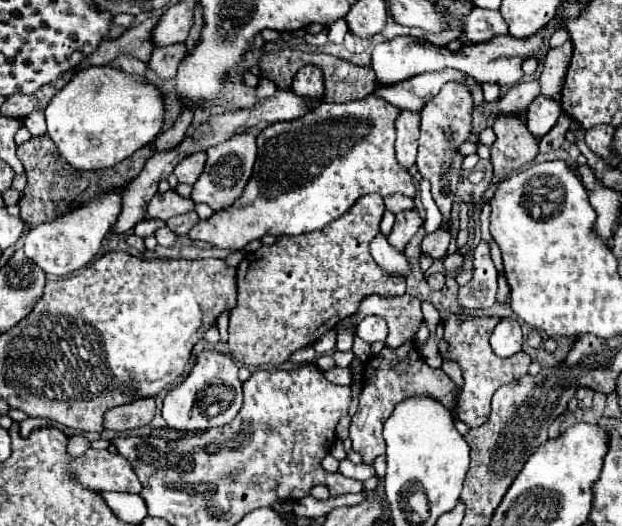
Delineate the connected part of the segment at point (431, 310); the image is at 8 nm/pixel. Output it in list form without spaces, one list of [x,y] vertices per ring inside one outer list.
[[[429,302],[422,305],[423,316],[428,323],[430,335],[434,335],[434,324],[439,324],[440,316],[438,310]]]

